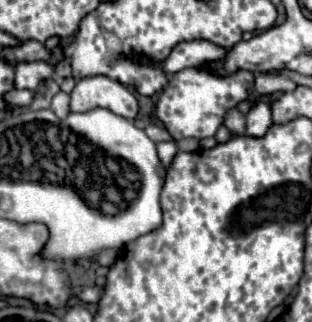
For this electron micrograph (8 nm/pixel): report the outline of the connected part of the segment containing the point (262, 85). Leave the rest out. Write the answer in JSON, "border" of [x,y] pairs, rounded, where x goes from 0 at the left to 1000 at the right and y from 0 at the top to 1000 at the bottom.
{"border":[[[833,230],[821,242],[814,280],[827,292],[878,292],[878,286],[936,286],[949,273],[949,261],[910,236],[846,236]]]}

